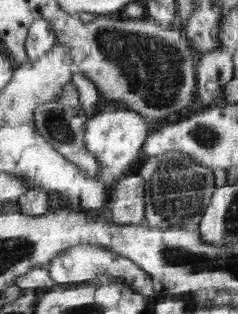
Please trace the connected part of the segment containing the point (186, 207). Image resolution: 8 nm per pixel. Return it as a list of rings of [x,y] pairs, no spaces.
[[[176,150],[164,152],[161,162],[146,180],[146,215],[144,224],[164,230],[199,231],[202,217],[207,212],[216,190],[212,169],[197,169],[186,153]]]

